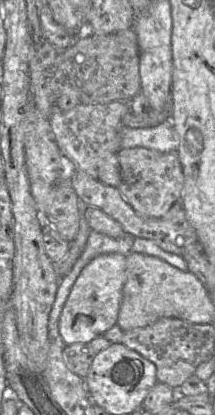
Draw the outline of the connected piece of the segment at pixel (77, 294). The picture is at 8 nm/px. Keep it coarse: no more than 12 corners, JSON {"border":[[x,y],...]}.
{"border":[[99,255],[59,318],[64,345],[117,323],[126,255]]}

